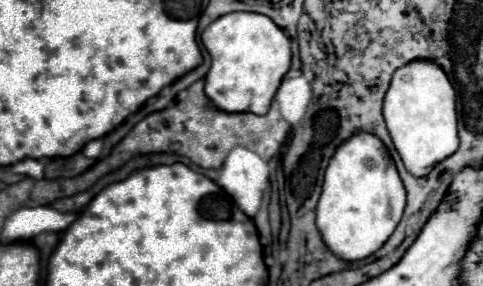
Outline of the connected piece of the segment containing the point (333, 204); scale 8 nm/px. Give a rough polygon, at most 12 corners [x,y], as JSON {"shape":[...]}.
{"shape":[[358,132],[324,172],[316,226],[344,260],[390,238],[406,190]]}

